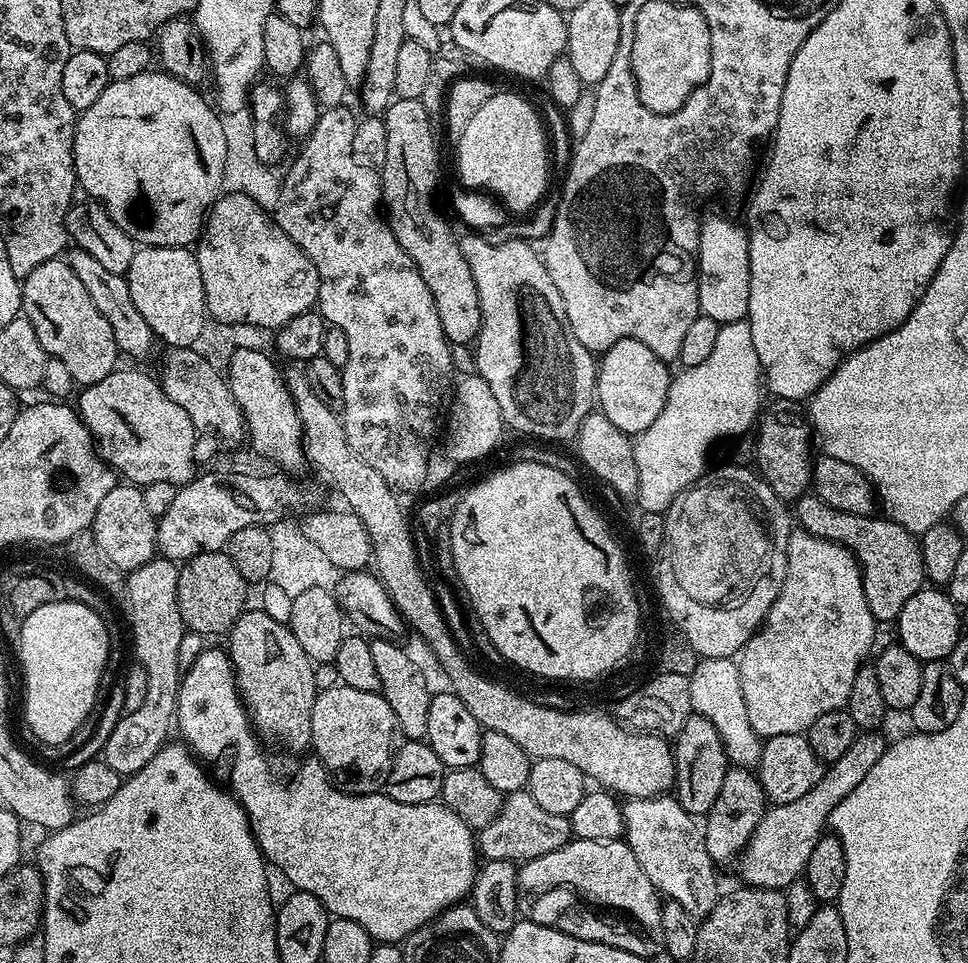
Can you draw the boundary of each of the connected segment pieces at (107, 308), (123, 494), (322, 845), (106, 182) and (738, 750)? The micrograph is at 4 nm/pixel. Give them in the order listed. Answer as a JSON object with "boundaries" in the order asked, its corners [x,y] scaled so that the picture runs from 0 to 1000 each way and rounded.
{"boundaries":[[[[75,256],[73,261],[68,266],[70,275],[74,277],[76,285],[81,285],[81,290],[88,298],[89,305],[93,305],[97,319],[105,325],[105,330],[114,334],[114,343],[118,343],[118,355],[121,362],[127,369],[129,366],[130,369],[137,370],[140,374],[151,373],[157,366],[159,350],[151,330],[143,326],[143,318],[138,318],[138,309],[134,309],[134,297],[131,290],[114,280],[108,280],[96,266],[89,264],[89,260]]],[[[121,501],[118,509],[105,517],[101,534],[97,534],[94,551],[111,577],[131,596],[155,584],[162,576],[161,546],[163,537],[151,526],[148,506]]],[[[230,672],[215,673],[212,677],[204,679],[202,686],[195,694],[193,691],[192,697],[186,704],[181,755],[184,760],[186,756],[187,762],[190,763],[187,764],[189,772],[194,774],[198,784],[204,789],[212,794],[224,793],[227,798],[240,798],[236,802],[236,810],[240,813],[238,821],[247,831],[252,843],[256,846],[260,865],[264,875],[269,879],[269,884],[273,886],[274,894],[278,898],[286,897],[289,900],[290,908],[302,917],[301,921],[303,923],[324,928],[329,933],[329,937],[333,937],[344,952],[352,955],[365,955],[373,960],[384,971],[385,977],[416,978],[420,976],[424,969],[432,967],[435,962],[445,957],[449,951],[457,950],[462,943],[470,943],[487,927],[488,918],[492,915],[494,904],[494,872],[489,861],[485,860],[481,854],[477,854],[477,849],[473,849],[473,845],[469,845],[469,841],[465,841],[459,834],[420,835],[419,833],[407,833],[407,829],[403,829],[400,825],[393,825],[393,827],[358,827],[357,823],[343,818],[342,812],[339,811],[339,806],[341,807],[340,799],[336,798],[325,787],[312,790],[306,806],[300,807],[299,810],[292,810],[289,807],[288,800],[281,794],[280,787],[273,782],[272,775],[274,776],[274,774],[258,751],[256,737],[252,734],[252,729],[249,727],[244,712],[244,698],[240,695],[240,687]]],[[[154,73],[147,77],[138,77],[138,81],[126,81],[113,85],[110,93],[101,98],[101,106],[97,110],[86,113],[79,127],[79,142],[76,143],[76,172],[82,194],[92,199],[94,207],[112,219],[114,226],[134,243],[142,254],[154,258],[194,258],[206,250],[207,242],[230,196],[230,177],[233,172],[233,139],[231,138],[229,120],[218,107],[211,105],[206,90],[199,89],[193,83],[185,83],[182,79],[168,73]]],[[[723,683],[720,686],[719,695],[711,702],[718,742],[728,744],[733,746],[733,750],[738,750],[738,758],[742,758],[750,783],[757,794],[774,800],[780,799],[785,792],[787,768],[773,749],[771,729],[767,729],[767,712],[761,686],[756,683],[751,685]]]]}

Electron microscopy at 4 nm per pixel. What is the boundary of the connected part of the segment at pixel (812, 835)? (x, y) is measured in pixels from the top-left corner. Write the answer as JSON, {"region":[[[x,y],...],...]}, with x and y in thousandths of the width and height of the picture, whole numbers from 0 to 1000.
{"region":[[[893,758],[878,771],[878,779],[870,783],[870,787],[858,790],[852,796],[845,816],[829,825],[829,829],[820,829],[820,833],[812,833],[794,838],[783,854],[775,874],[762,890],[764,910],[770,919],[778,922],[801,922],[809,924],[831,909],[833,895],[837,895],[837,887],[847,873],[853,857],[856,855],[862,837],[899,804],[899,799],[911,787],[915,776],[912,759]]]}

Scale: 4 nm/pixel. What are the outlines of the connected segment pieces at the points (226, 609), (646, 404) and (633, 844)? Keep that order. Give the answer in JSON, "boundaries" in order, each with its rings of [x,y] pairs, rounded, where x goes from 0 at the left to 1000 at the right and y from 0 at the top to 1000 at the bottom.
{"boundaries":[[[[235,572],[207,574],[189,583],[184,600],[184,631],[188,638],[188,646],[195,657],[204,656],[207,660],[227,660],[240,655],[242,646],[254,633],[252,627],[256,623],[257,603],[250,600],[246,588],[238,584]]],[[[647,351],[627,358],[619,371],[616,388],[615,414],[618,416],[619,427],[623,428],[626,434],[630,434],[630,438],[634,438],[638,447],[650,451],[665,449],[667,442],[671,442],[671,438],[676,438],[680,430],[684,430],[684,424],[688,422],[690,406],[696,394],[695,387],[693,385],[690,387],[690,382],[691,379],[682,374],[680,368],[671,363],[671,359],[663,359],[663,355],[655,351]]],[[[697,826],[673,827],[662,831],[646,830],[644,871],[651,879],[659,899],[671,912],[683,931],[700,937],[716,953],[730,951],[742,934],[741,898],[729,887],[724,857],[698,832]]]]}

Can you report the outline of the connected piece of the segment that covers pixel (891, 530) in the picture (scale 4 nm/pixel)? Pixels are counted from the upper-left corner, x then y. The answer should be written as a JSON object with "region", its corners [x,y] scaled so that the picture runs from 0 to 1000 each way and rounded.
{"region":[[[832,513],[821,520],[820,540],[830,551],[845,559],[853,559],[857,563],[866,563],[884,576],[884,583],[888,585],[888,594],[893,598],[895,625],[905,645],[925,645],[932,629],[936,629],[936,625],[940,625],[940,621],[944,621],[944,617],[948,617],[948,613],[956,610],[957,599],[950,562],[930,544],[925,544],[921,539],[909,534],[892,536],[878,534],[874,530],[862,530],[862,525],[853,525],[849,517],[841,513]]]}

